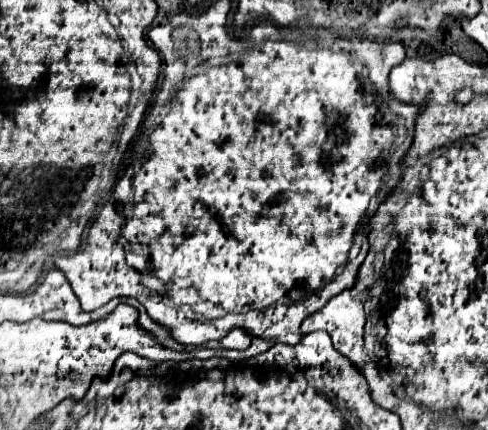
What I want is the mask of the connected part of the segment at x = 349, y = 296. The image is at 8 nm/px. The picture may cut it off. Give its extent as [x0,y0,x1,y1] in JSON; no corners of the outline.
[301,281,371,363]

